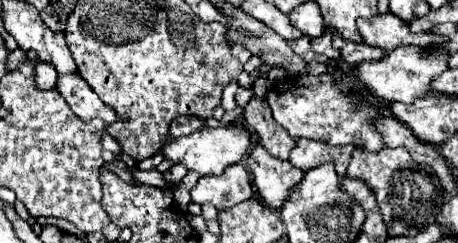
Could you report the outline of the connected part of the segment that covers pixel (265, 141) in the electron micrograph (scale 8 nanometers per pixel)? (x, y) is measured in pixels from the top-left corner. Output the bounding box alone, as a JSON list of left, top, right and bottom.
[244,97,296,161]

